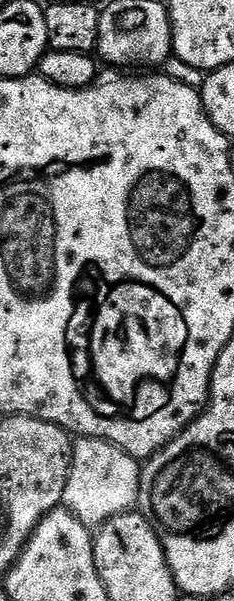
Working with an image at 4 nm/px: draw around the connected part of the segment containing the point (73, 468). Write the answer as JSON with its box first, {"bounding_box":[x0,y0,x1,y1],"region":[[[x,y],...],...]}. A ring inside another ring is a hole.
{"bounding_box":[61,437,140,518],"region":[[[83,437],[75,440],[68,460],[66,482],[61,486],[61,504],[75,517],[85,518],[85,513],[118,515],[131,504],[132,490],[140,472],[135,458],[108,441],[96,437]]]}

